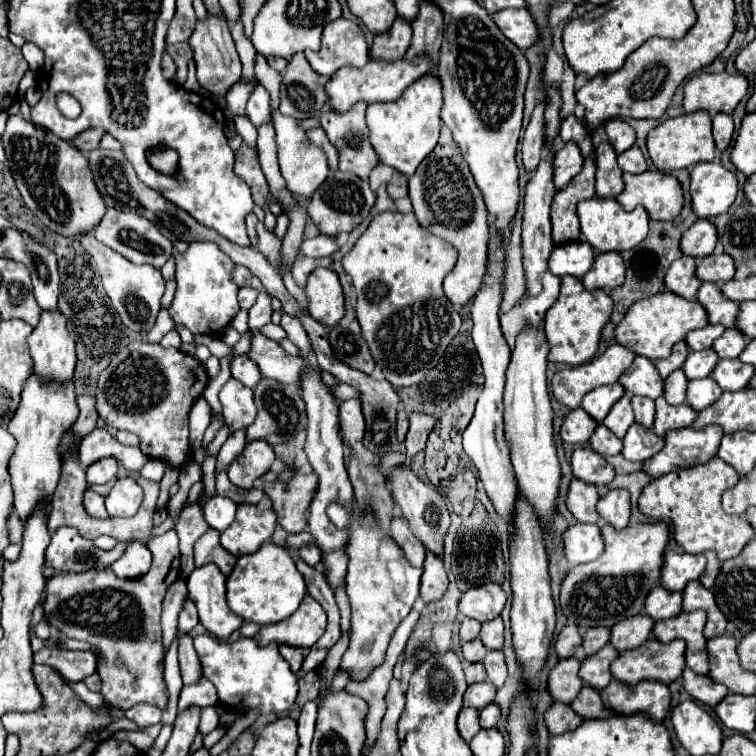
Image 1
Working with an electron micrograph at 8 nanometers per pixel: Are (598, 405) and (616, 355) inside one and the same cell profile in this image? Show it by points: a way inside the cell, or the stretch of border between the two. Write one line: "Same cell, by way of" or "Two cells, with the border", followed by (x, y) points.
Two cells, with the border (580, 406), (582, 398), (587, 393), (589, 393), (589, 391), (592, 391), (597, 387), (602, 387), (603, 385), (610, 385), (611, 383), (618, 382)

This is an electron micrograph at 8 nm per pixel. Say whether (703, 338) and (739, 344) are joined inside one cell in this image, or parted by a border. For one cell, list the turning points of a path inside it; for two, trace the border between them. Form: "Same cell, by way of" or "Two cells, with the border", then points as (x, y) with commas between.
Two cells, with the border (712, 348), (713, 343), (719, 337), (721, 337), (721, 335), (723, 335), (723, 333), (726, 331), (726, 328)

